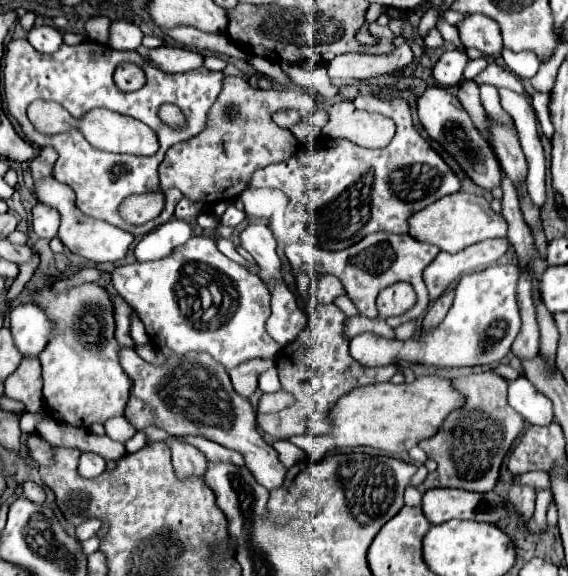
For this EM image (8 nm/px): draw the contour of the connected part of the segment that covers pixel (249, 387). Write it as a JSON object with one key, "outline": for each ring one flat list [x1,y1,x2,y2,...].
{"outline":[[238,366,230,370,230,378,234,384,234,390,242,396,250,396,258,388,258,376,260,374,238,374]]}

